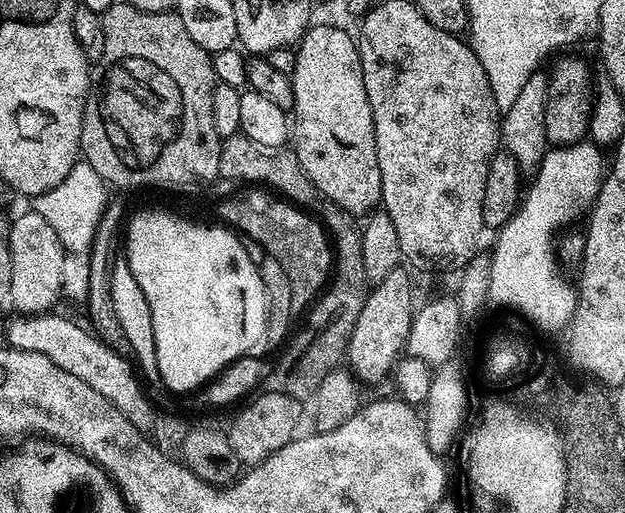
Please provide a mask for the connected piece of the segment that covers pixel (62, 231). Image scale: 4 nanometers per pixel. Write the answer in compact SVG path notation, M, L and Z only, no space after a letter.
M79 161L62 183L33 198L32 209L54 228L56 237L69 254L87 254L98 231L99 220L108 200L107 184L88 162Z

